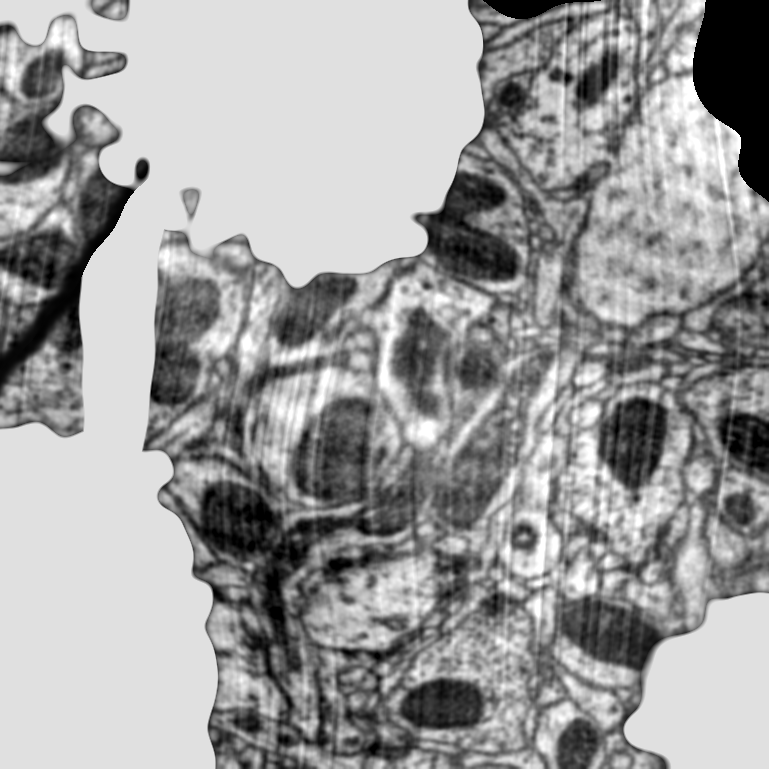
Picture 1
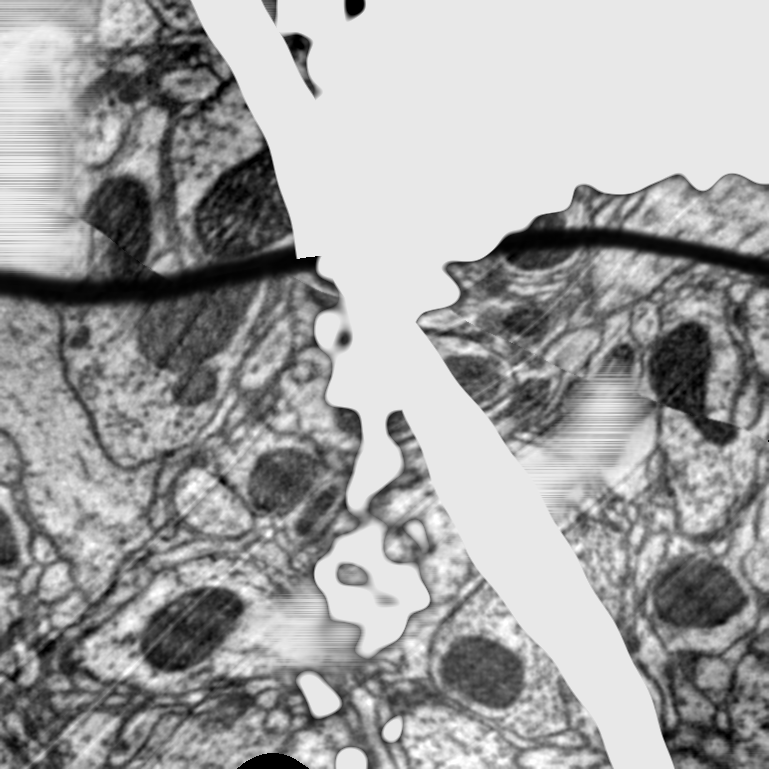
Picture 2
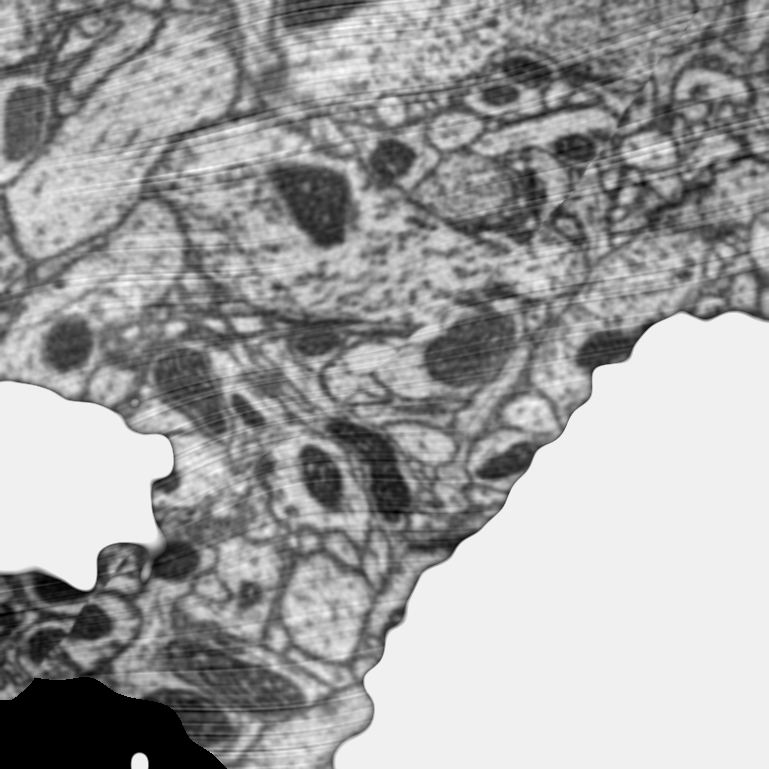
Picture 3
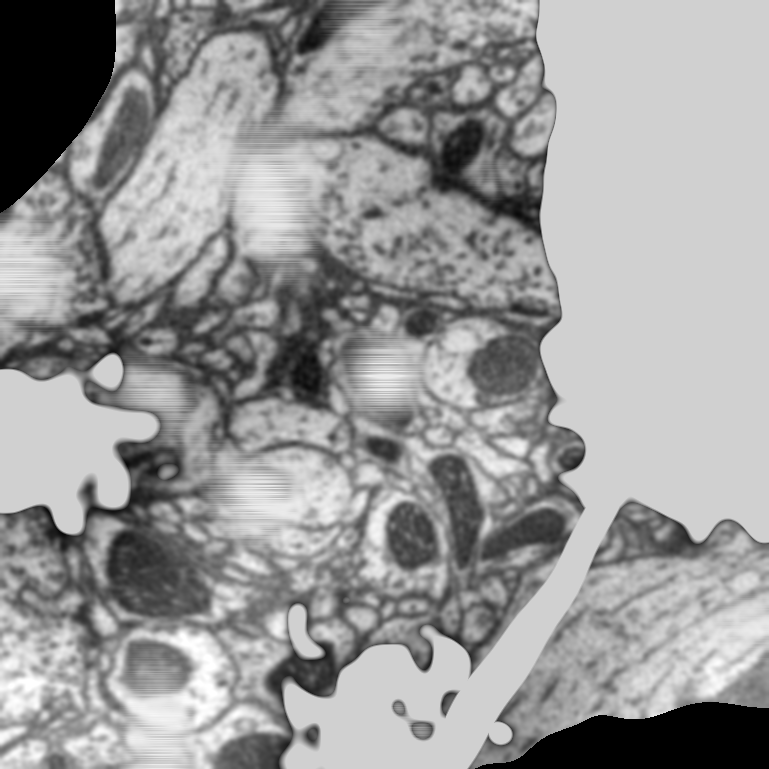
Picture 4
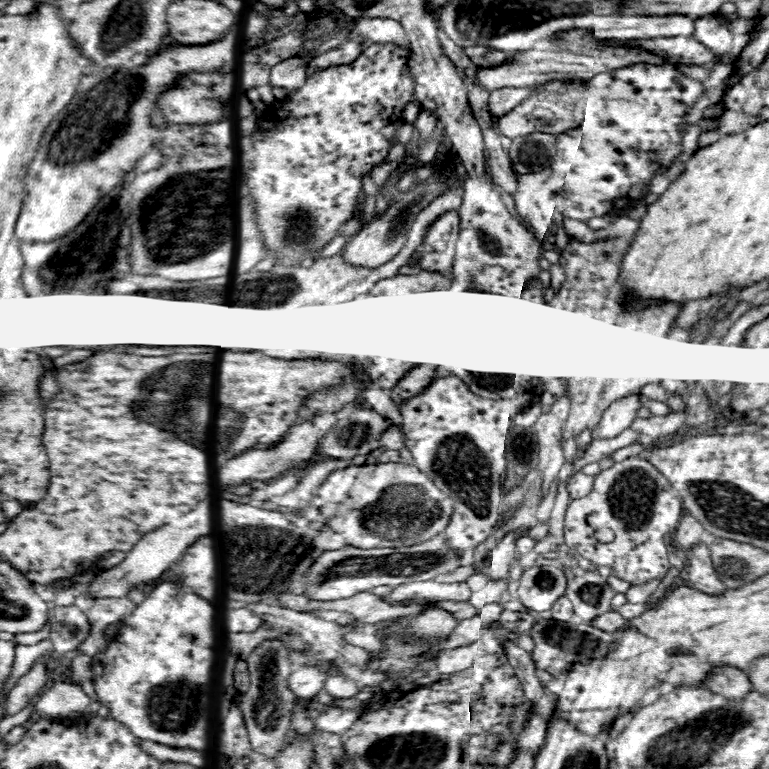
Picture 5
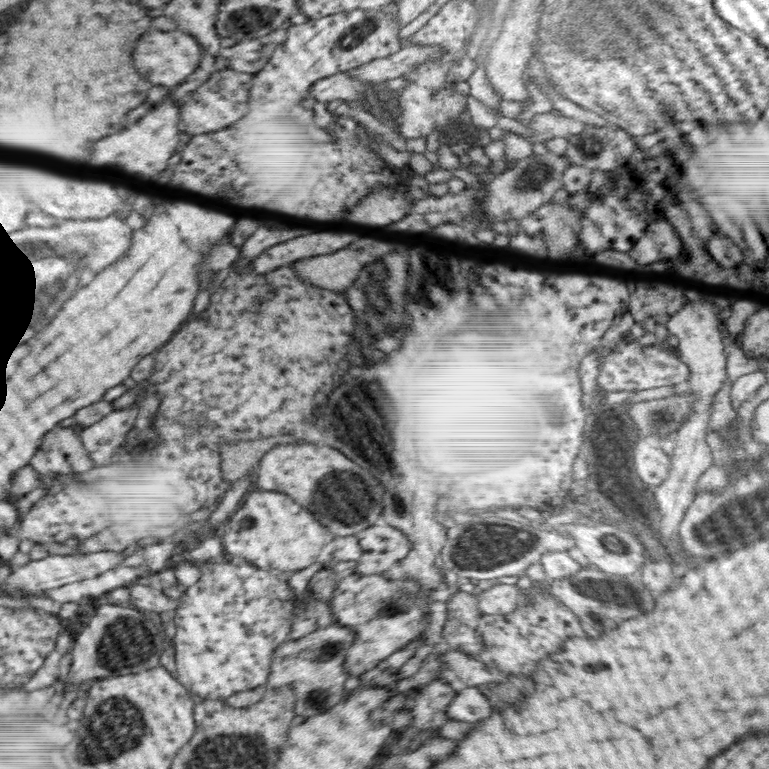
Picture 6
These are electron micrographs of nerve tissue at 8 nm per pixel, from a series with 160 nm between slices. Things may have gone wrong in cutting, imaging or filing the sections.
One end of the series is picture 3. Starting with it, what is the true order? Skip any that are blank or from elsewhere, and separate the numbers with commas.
3, 4, 6, 5, 1, 2

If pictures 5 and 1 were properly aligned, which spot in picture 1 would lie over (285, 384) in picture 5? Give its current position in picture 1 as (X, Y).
(250, 270)

